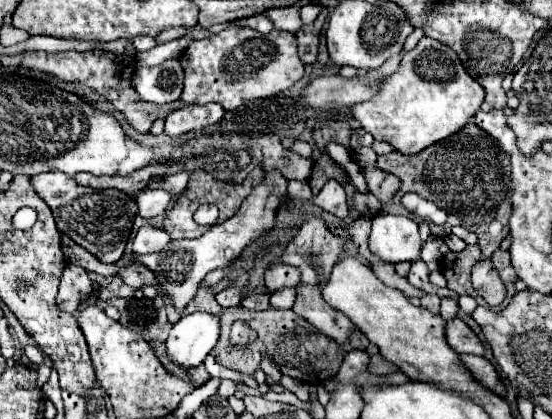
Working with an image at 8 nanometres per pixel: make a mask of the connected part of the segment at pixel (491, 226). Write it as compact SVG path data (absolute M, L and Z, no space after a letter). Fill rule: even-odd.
M469 123L455 135L431 145L429 149L423 149L413 157L403 155L399 151L381 155L377 157L377 167L383 169L385 173L397 175L403 181L401 191L395 195L395 199L389 205L381 205L373 193L365 193L365 195L357 193L355 209L367 217L375 217L379 213L395 213L395 215L411 217L411 213L401 205L401 197L409 191L439 205L441 209L447 211L449 219L445 225L431 225L431 233L437 237L445 237L449 235L453 225L461 225L467 231L473 231L477 235L483 259L472 268L472 285L489 305L499 305L505 299L507 289L499 273L491 265L491 255L495 249L499 249L501 241L509 233L509 215L513 205L509 199L511 195L509 155L501 151L497 141L491 135L485 135L485 131L481 131L475 123Z

